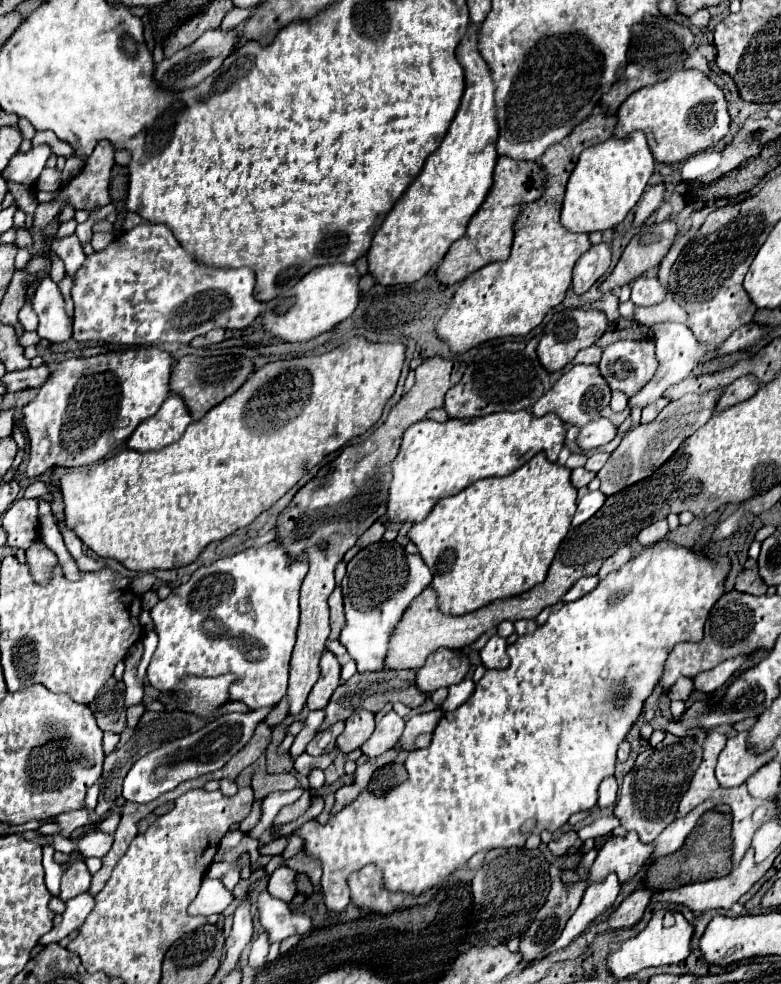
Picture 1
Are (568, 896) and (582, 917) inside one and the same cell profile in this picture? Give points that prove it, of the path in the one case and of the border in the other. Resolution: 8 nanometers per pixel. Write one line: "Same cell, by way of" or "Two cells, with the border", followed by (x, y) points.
Two cells, with the border (544, 956), (545, 951), (560, 938), (568, 920), (576, 912), (578, 906), (580, 906), (587, 885)

